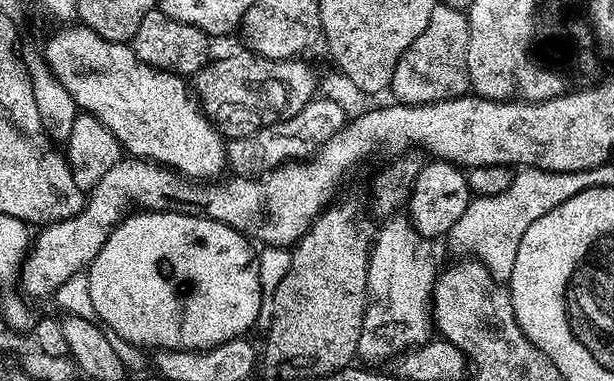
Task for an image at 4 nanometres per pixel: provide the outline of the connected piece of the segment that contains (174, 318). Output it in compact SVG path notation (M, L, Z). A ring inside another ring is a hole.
M141 211L139 214L129 214L124 217L122 223L110 234L106 246L102 246L98 258L94 258L94 262L86 270L95 319L117 341L125 340L126 343L137 344L140 348L160 348L156 350L163 350L168 354L200 354L210 348L219 348L228 340L243 337L243 332L249 332L253 338L259 337L260 328L266 323L266 317L270 312L270 293L267 286L264 285L265 269L256 265L257 257L254 255L252 247L248 245L248 237L236 228L230 227L229 224L213 222L207 215L187 216L184 212L187 211Z

